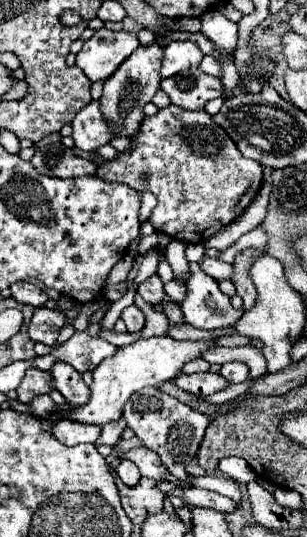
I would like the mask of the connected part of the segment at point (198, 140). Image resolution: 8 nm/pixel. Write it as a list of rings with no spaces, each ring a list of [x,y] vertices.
[[[171,104],[159,110],[159,114],[145,118],[133,142],[133,152],[119,154],[117,160],[101,164],[97,176],[111,182],[123,182],[135,190],[153,192],[159,204],[149,220],[171,238],[187,240],[191,244],[205,242],[209,234],[215,234],[241,216],[261,188],[261,164],[243,158],[231,138],[227,138],[227,132],[221,126],[215,126],[211,116],[203,110],[187,112]]]

